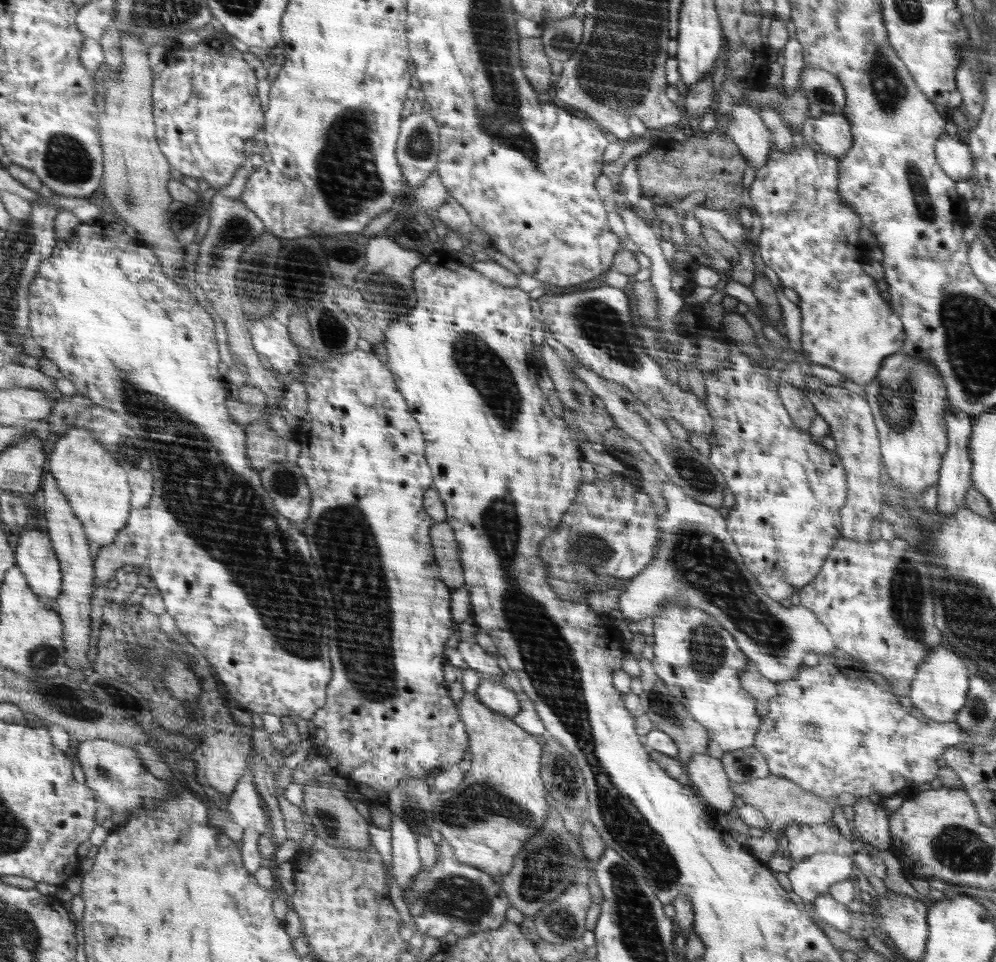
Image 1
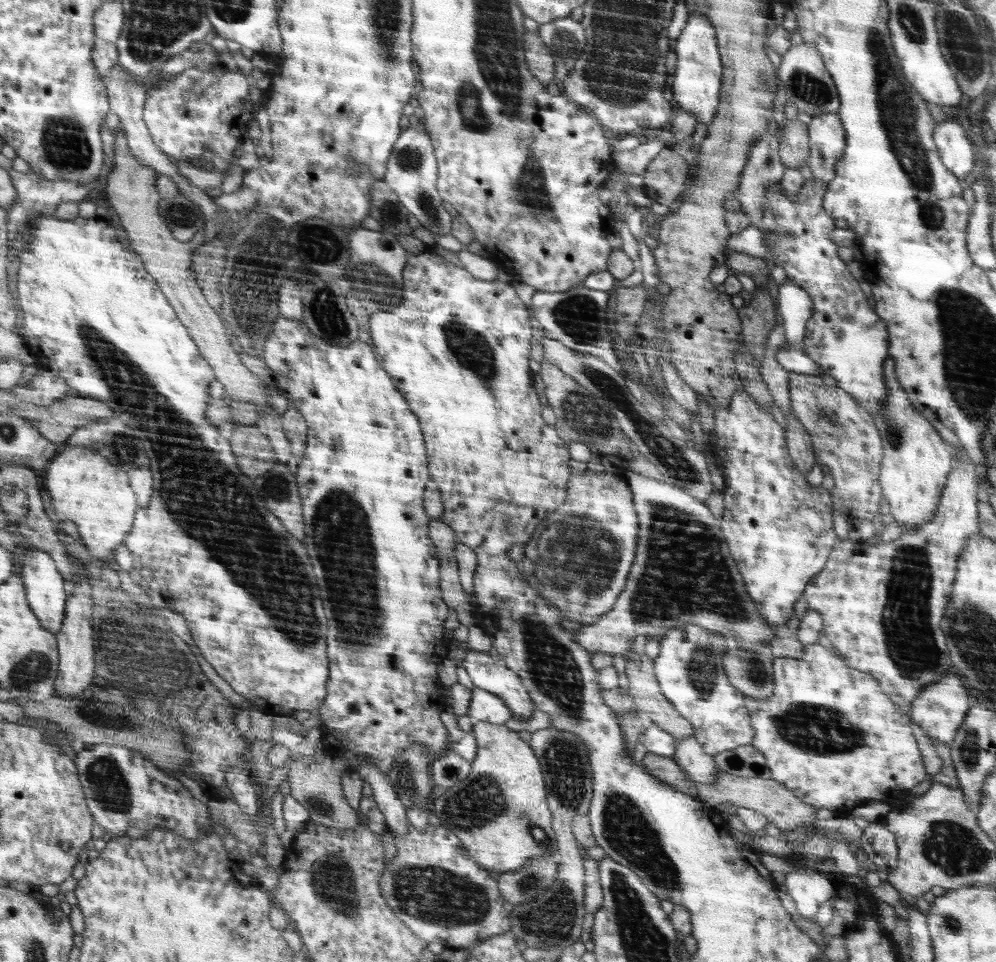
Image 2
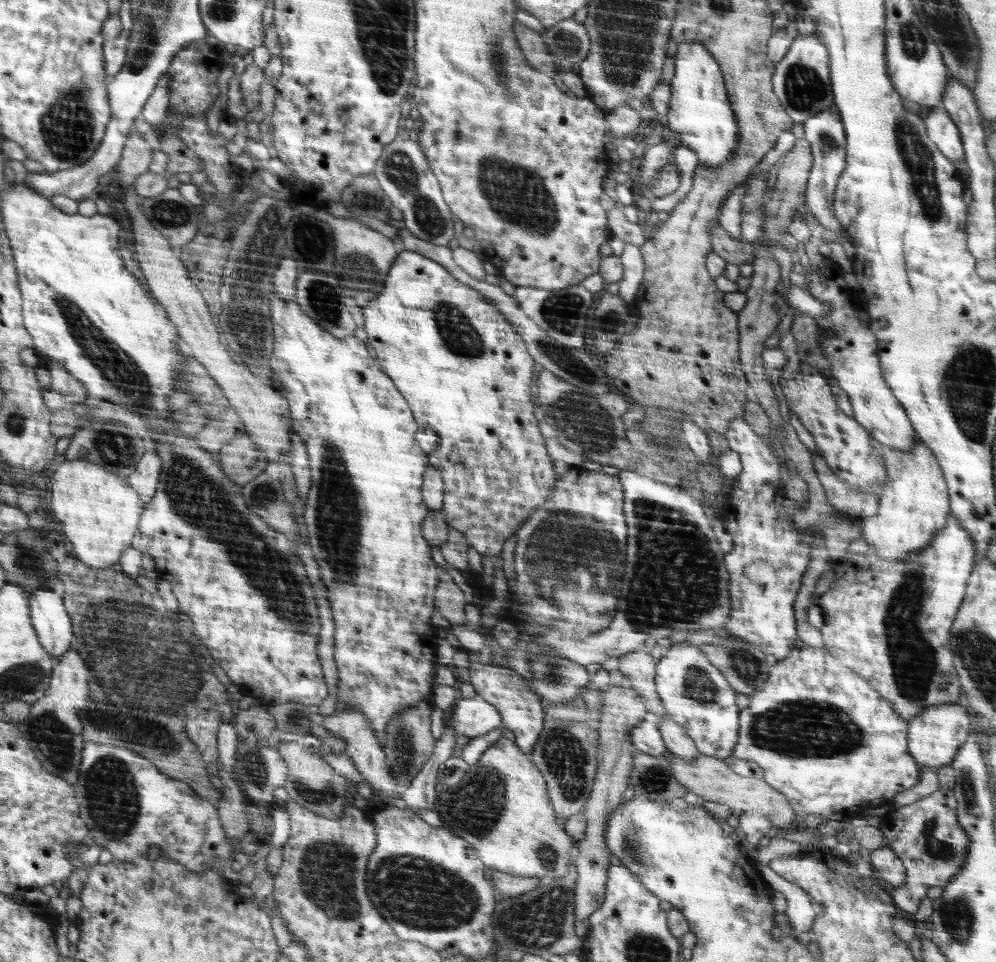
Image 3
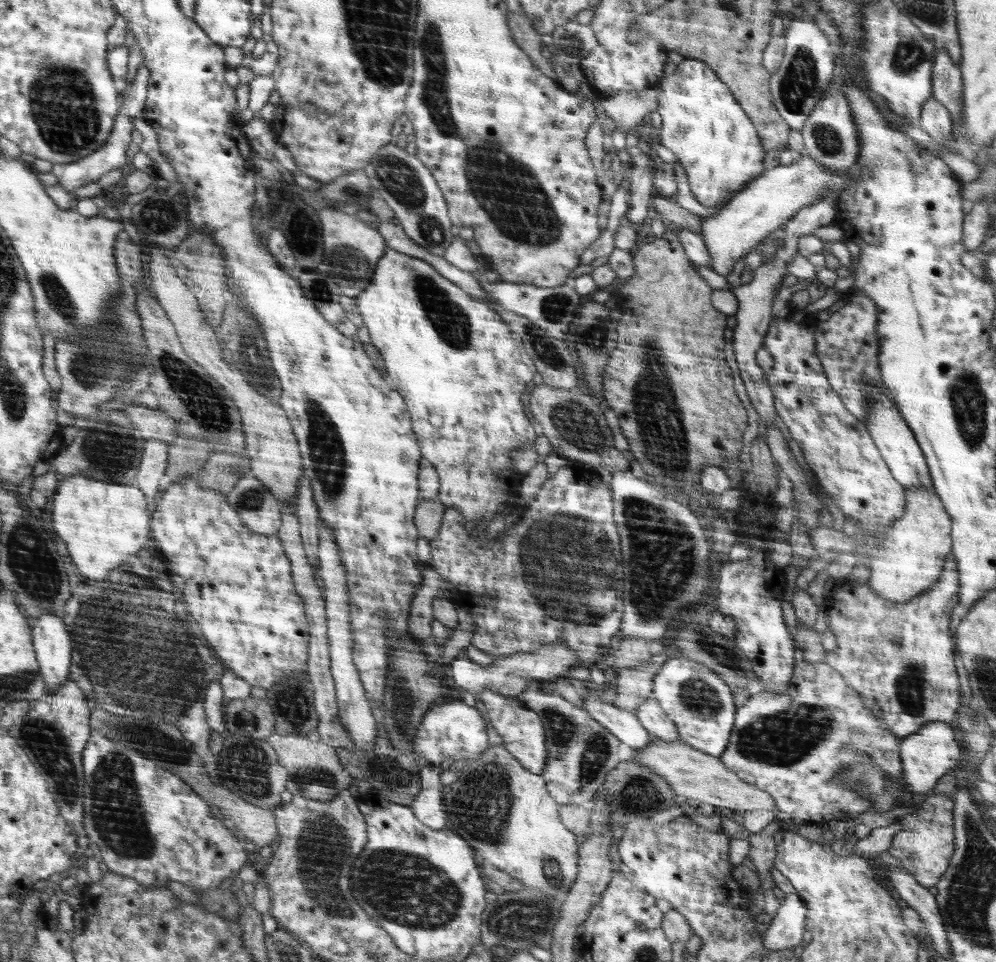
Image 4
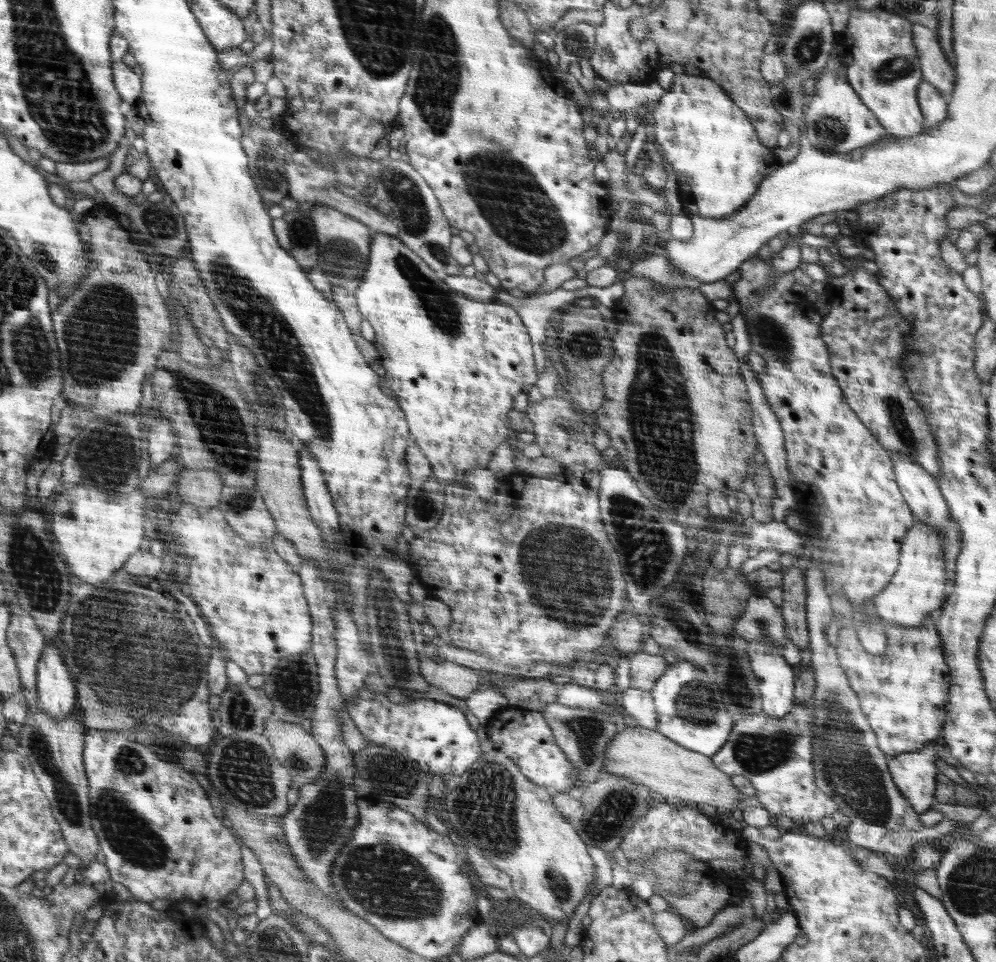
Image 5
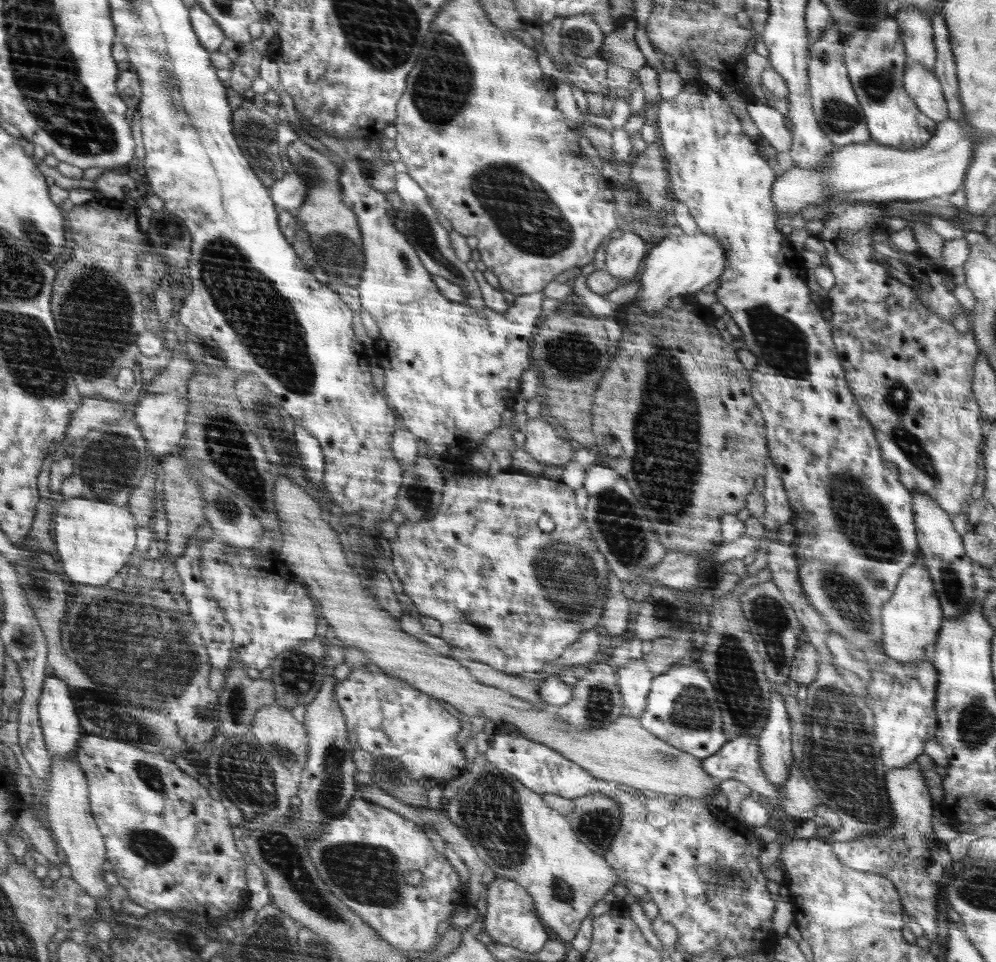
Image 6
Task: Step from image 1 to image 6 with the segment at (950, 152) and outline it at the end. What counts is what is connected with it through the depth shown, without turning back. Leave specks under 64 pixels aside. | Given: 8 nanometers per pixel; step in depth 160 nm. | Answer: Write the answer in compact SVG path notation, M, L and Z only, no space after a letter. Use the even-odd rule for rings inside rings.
M907 62L903 74L903 87L925 116L937 124L949 120L948 104L940 81L932 69L919 62Z

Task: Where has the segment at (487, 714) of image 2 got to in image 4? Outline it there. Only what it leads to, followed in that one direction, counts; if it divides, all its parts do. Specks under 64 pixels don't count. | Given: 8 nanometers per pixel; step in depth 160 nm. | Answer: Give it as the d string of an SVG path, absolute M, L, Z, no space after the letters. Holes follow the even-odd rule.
M463 700L432 705L418 726L413 738L413 752L422 763L444 762L448 758L454 761L472 760L488 750L486 742L486 724L476 708L466 706Z

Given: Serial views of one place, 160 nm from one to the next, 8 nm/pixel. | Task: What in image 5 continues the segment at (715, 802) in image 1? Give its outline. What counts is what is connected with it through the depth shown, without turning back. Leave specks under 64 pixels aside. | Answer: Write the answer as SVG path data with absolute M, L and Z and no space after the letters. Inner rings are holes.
M629 687L620 696L620 706L632 723L649 730L658 730L658 716L650 691Z

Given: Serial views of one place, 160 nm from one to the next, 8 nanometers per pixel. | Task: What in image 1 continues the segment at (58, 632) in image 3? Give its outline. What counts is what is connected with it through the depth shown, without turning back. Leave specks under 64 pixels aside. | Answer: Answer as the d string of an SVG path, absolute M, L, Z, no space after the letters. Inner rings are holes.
M24 531L16 547L16 567L27 577L28 586L48 607L56 604L63 584L63 572L46 531Z

